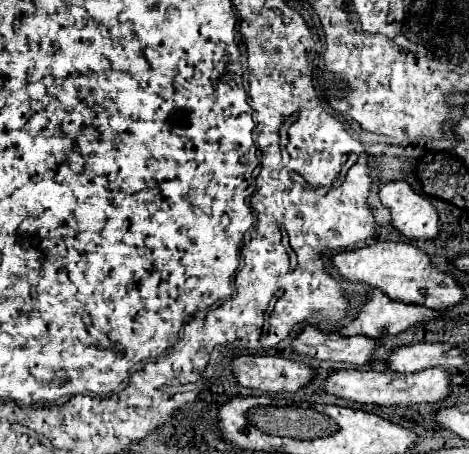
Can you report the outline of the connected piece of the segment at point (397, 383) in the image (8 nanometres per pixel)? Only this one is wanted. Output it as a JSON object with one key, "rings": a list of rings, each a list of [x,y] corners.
{"rings":[[[428,368],[416,374],[400,372],[374,372],[374,370],[338,370],[328,376],[324,390],[358,404],[376,404],[376,406],[408,406],[408,404],[436,404],[446,400],[450,390],[450,374],[444,368]]]}

